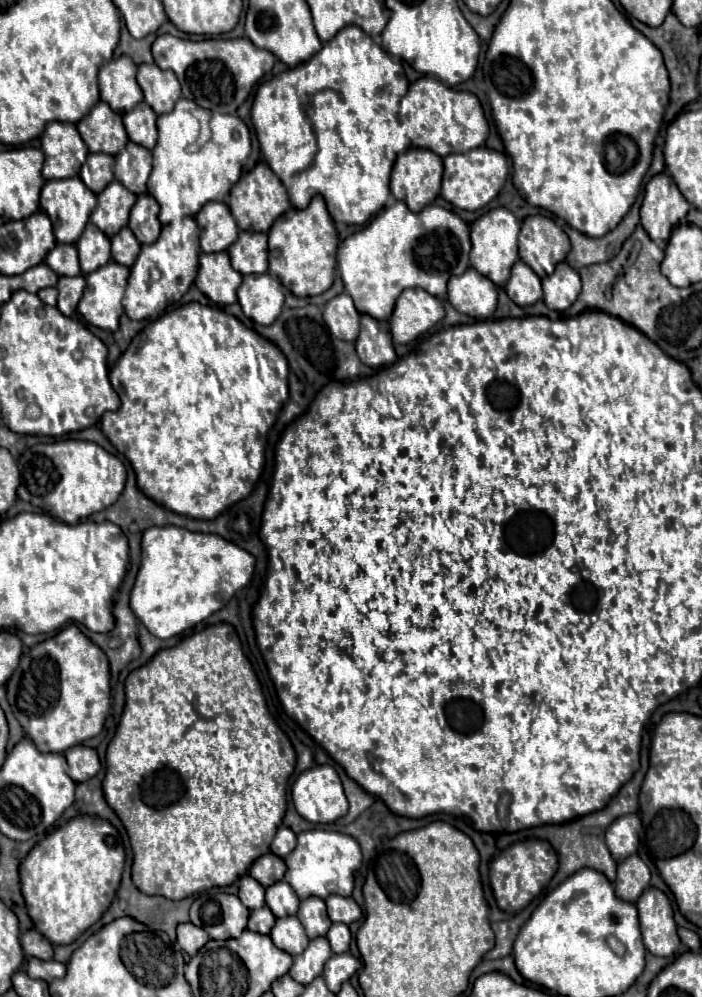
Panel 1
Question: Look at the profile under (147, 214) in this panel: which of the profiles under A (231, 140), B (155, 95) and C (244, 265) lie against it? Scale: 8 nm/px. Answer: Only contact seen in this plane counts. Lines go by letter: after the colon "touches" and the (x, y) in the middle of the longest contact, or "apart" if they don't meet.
A: touches (158, 206)
B: apart
C: apart

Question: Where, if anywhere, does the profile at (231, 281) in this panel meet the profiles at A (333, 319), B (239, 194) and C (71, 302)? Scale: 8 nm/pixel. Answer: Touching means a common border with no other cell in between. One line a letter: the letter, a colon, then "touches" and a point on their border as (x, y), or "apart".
A: apart
B: apart
C: apart

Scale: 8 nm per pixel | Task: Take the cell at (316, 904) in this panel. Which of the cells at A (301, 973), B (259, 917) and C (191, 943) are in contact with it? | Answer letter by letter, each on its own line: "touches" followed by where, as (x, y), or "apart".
A: touches (317, 937)
B: apart
C: apart

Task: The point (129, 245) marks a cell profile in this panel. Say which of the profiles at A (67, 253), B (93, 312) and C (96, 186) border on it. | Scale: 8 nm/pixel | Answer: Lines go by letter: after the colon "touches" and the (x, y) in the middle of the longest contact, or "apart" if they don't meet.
A: apart
B: touches (119, 263)
C: apart

